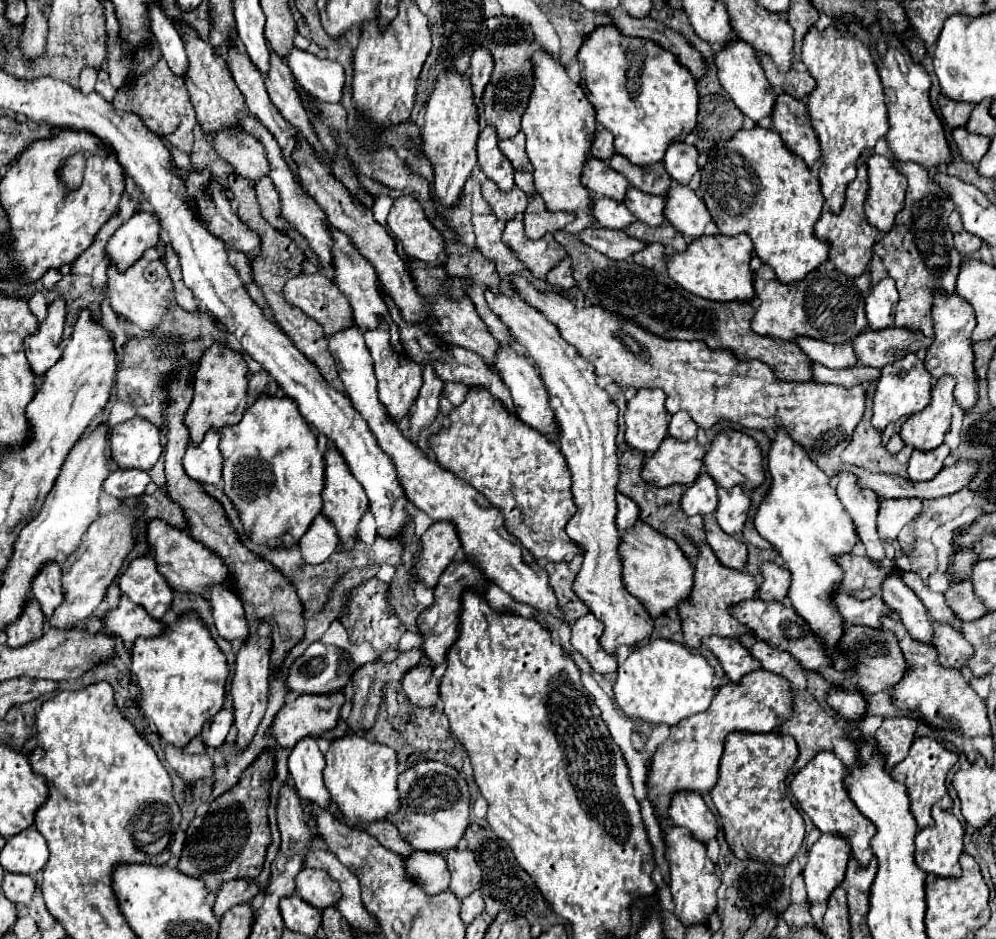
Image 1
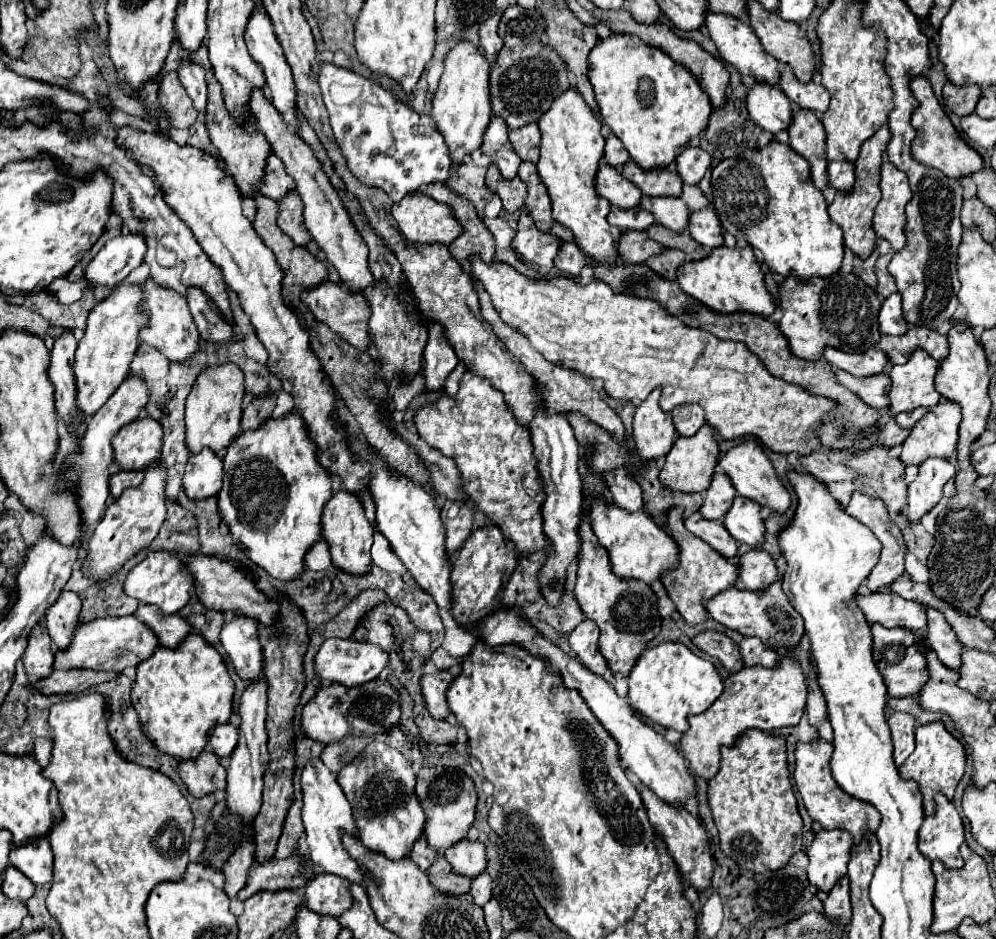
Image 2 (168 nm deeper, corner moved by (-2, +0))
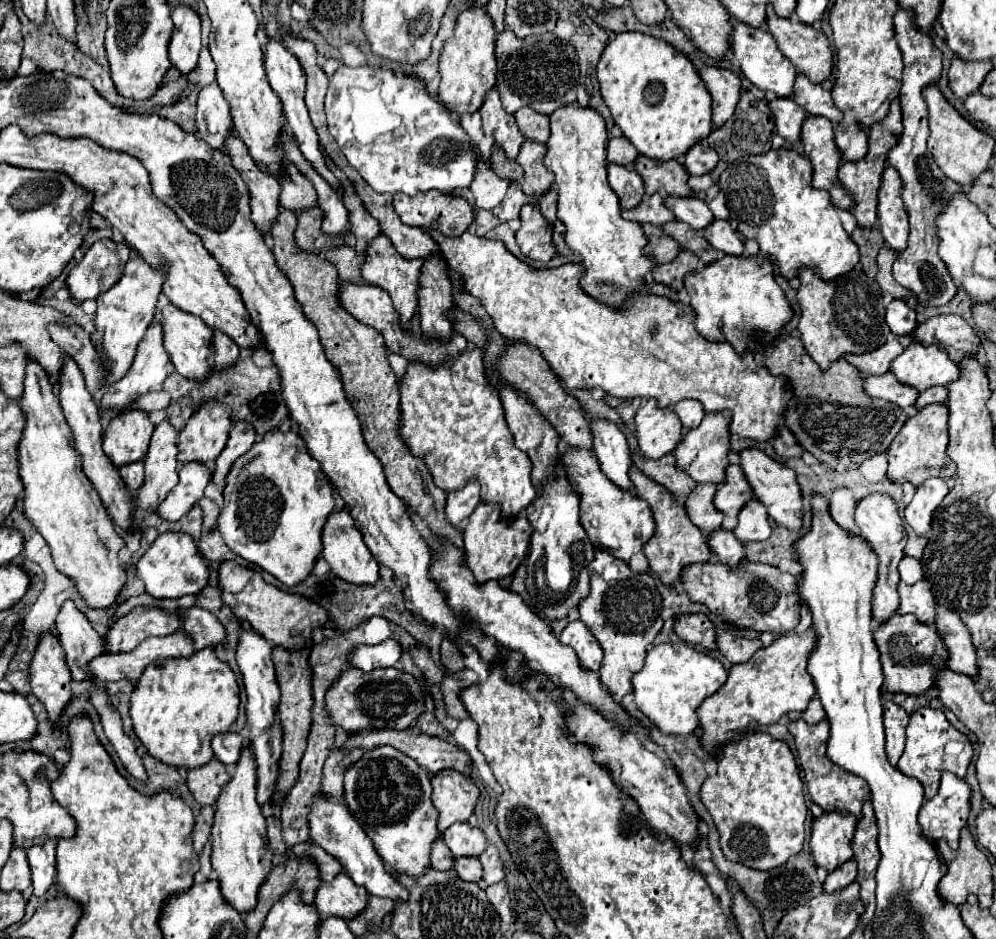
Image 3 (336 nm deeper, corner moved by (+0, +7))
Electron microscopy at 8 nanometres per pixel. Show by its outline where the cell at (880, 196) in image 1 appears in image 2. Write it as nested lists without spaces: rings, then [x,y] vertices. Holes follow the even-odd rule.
[[[882,162],[880,190],[882,190],[882,198],[874,210],[876,236],[888,240],[892,244],[892,250],[902,250],[906,244],[904,206],[912,198],[908,176],[900,172],[894,164]]]

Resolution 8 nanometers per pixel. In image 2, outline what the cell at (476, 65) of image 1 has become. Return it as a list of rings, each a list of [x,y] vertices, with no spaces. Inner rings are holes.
[[[494,14],[494,18],[488,18],[482,26],[480,26],[480,50],[484,54],[484,58],[494,64],[496,56],[502,48],[502,38],[496,34],[498,28],[498,20],[502,14]]]

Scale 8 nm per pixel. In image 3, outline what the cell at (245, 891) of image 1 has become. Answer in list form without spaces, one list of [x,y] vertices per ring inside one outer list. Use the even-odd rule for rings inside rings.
[[[300,843],[300,845],[294,845],[294,847],[292,847],[292,853],[294,853],[296,857],[308,855],[308,857],[316,859],[318,869],[320,869],[320,879],[322,879],[322,881],[332,881],[338,873],[344,871],[344,869],[340,867],[340,861],[336,861],[336,857],[328,855],[328,853],[326,853],[322,847],[318,847],[318,845]]]

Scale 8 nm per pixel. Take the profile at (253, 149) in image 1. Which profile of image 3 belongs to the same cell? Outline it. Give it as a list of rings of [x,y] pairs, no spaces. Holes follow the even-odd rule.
[[[292,165],[286,167],[290,173],[280,181],[282,185],[282,193],[280,193],[280,205],[300,213],[306,211],[310,207],[318,205],[318,195],[312,183],[308,183],[308,179],[298,173],[298,169],[292,169]]]

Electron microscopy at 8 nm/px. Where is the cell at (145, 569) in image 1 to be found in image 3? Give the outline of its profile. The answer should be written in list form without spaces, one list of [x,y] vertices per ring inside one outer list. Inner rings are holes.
[[[162,533],[152,543],[152,547],[146,551],[146,555],[138,561],[136,575],[144,581],[146,593],[150,593],[156,599],[168,599],[168,597],[184,597],[190,593],[200,593],[210,579],[210,569],[206,561],[202,559],[194,539],[188,533]]]

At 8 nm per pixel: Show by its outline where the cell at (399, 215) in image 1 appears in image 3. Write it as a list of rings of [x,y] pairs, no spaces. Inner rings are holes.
[[[428,191],[424,195],[414,195],[414,197],[396,193],[394,195],[394,209],[396,209],[396,213],[400,215],[400,219],[406,225],[412,225],[412,227],[434,227],[434,229],[442,231],[448,237],[462,235],[464,231],[470,229],[470,225],[476,219],[476,211],[466,199],[462,199],[458,195],[444,195],[444,193],[438,193],[438,191]]]

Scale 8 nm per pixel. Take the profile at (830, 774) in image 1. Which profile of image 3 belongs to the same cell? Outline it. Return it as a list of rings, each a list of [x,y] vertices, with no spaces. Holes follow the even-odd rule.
[[[796,719],[788,725],[788,733],[794,737],[796,751],[800,765],[804,769],[804,777],[808,783],[808,793],[814,803],[818,803],[824,811],[848,811],[860,819],[862,815],[862,803],[870,799],[870,787],[864,779],[856,775],[848,775],[842,767],[834,765],[826,757],[826,741],[828,741],[828,721],[822,719],[820,723],[806,723],[804,719]]]

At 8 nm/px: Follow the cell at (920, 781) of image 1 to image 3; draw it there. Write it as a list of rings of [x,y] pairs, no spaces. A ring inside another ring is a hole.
[[[920,707],[910,715],[910,723],[906,727],[906,749],[898,761],[898,769],[908,777],[918,779],[926,791],[926,799],[932,799],[940,787],[942,771],[952,771],[954,775],[964,777],[972,753],[974,749],[970,739],[954,729],[940,709]]]

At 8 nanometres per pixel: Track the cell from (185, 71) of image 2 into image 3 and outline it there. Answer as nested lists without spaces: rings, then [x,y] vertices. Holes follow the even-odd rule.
[[[216,83],[204,87],[198,97],[198,113],[196,113],[196,125],[200,137],[214,149],[220,149],[226,153],[226,139],[232,131],[232,117],[230,107],[226,99],[222,97],[222,91]]]

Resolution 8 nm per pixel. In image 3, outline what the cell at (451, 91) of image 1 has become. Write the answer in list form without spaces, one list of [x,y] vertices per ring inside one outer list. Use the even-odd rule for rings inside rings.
[[[470,7],[464,9],[454,25],[452,37],[444,43],[442,55],[440,55],[440,89],[438,97],[440,101],[450,107],[456,115],[474,113],[484,103],[486,93],[496,83],[496,57],[494,57],[494,43],[496,43],[496,31],[494,21],[486,13],[484,7]]]

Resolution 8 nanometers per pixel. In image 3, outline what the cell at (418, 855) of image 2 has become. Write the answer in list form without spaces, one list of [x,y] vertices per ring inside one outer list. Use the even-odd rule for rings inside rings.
[[[438,839],[438,843],[434,843],[434,849],[432,849],[432,869],[450,871],[452,867],[454,867],[452,851],[442,843],[442,839]]]

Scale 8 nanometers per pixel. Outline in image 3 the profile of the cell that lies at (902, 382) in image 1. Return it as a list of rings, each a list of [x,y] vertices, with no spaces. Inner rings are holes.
[[[910,343],[902,355],[892,361],[892,373],[920,393],[934,385],[948,385],[960,377],[958,365],[936,345]]]

